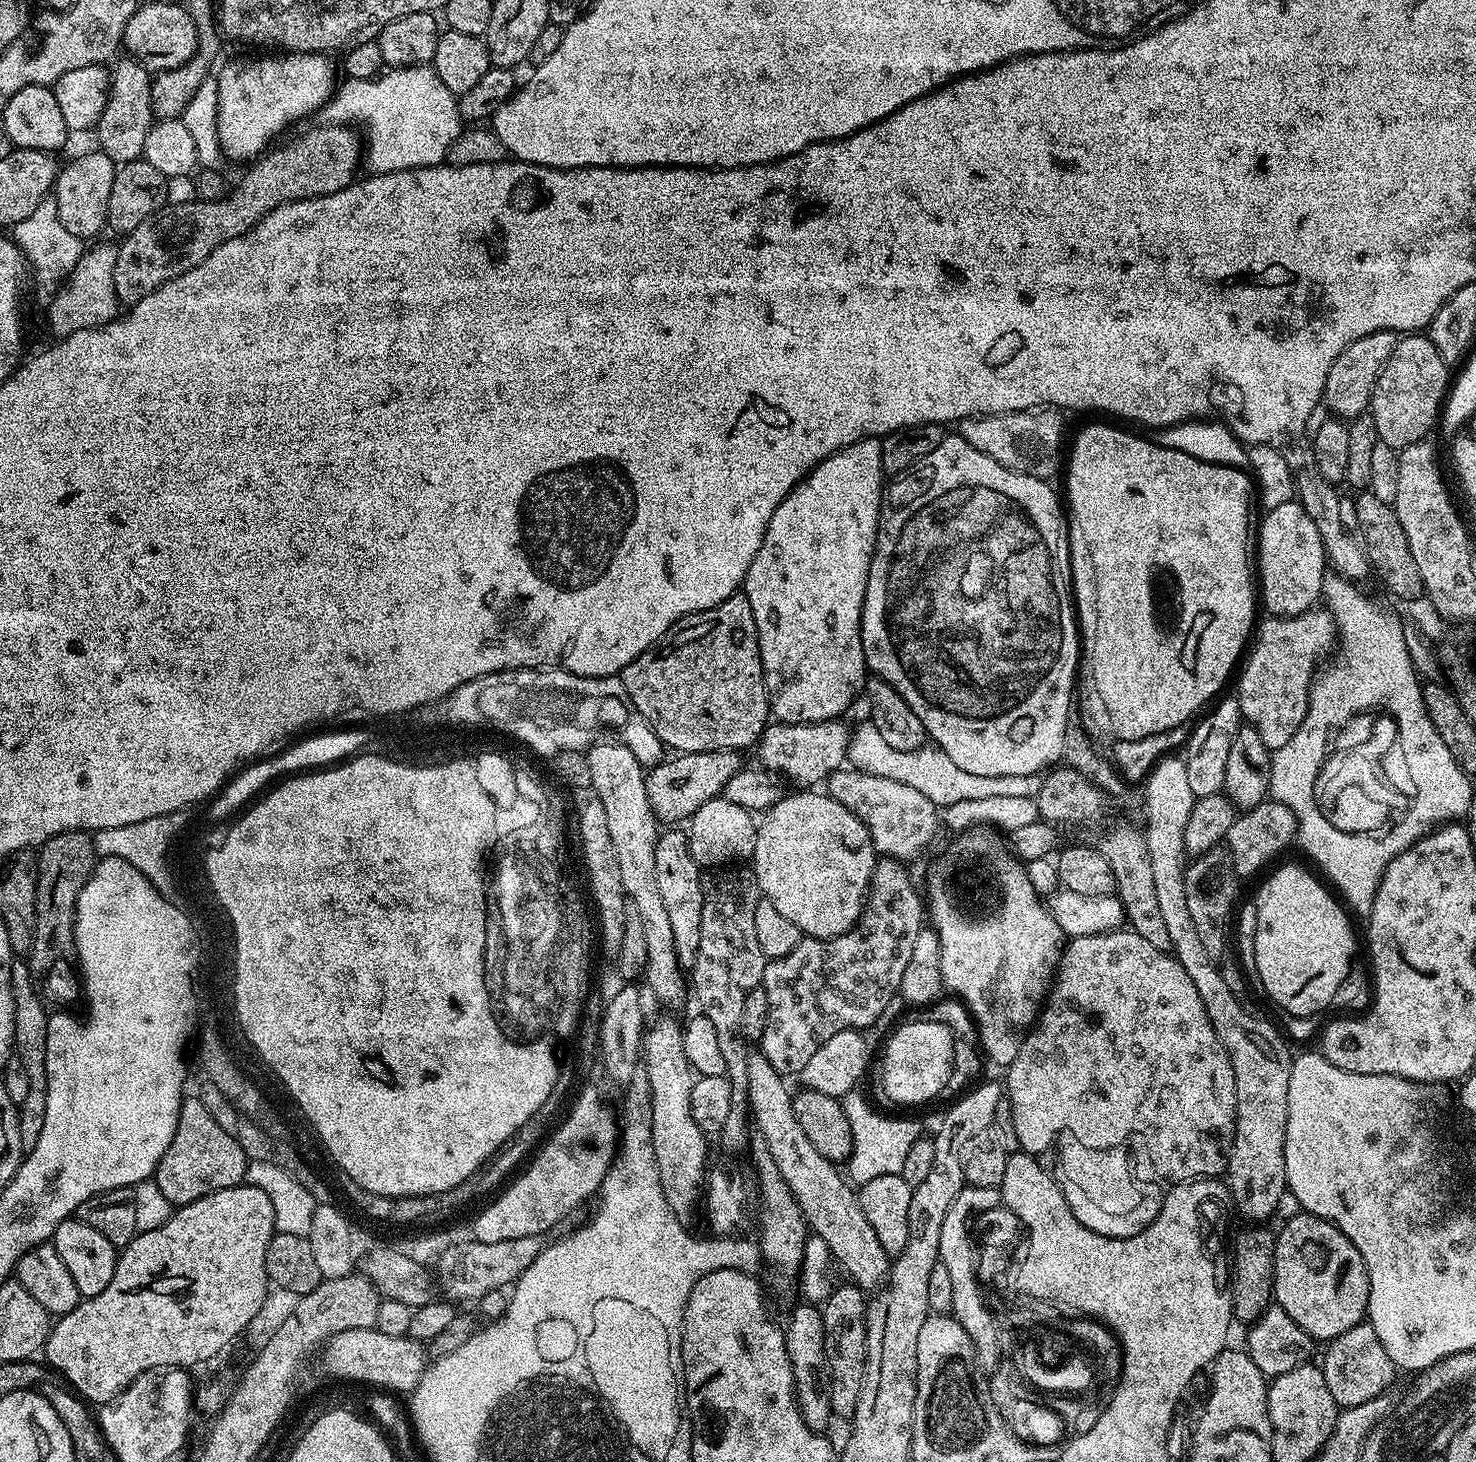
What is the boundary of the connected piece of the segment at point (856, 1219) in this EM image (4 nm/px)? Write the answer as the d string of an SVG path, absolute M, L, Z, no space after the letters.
M759 1050L749 1051L748 1060L749 1106L755 1131L770 1146L771 1157L795 1196L807 1227L818 1238L822 1238L822 1242L826 1242L833 1261L844 1267L848 1275L845 1277L856 1287L872 1290L883 1285L888 1279L890 1257L886 1250L882 1250L882 1242L878 1242L878 1234L874 1234L870 1222L866 1222L866 1214L862 1214L859 1195L853 1185L846 1182L841 1169L839 1172L836 1169L839 1167L833 1161L822 1158L822 1154L814 1150L802 1126L798 1126L792 1109L793 1093L788 1092L784 1085L787 1084L785 1077L774 1070L774 1066L770 1066L770 1062Z

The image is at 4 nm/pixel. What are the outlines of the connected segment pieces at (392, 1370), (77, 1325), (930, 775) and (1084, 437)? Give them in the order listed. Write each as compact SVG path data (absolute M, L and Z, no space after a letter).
M373 1326L336 1333L323 1345L322 1354L332 1372L354 1378L357 1385L373 1384L376 1388L389 1388L394 1394L400 1394L405 1388L418 1386L426 1367L424 1348L421 1341L409 1340L407 1336L382 1334Z
M247 1183L236 1184L233 1188L223 1188L206 1194L189 1204L179 1205L173 1211L172 1217L162 1226L158 1226L158 1230L137 1232L135 1238L123 1248L116 1257L114 1278L110 1278L110 1286L106 1286L106 1290L102 1290L102 1294L81 1299L78 1307L59 1317L51 1325L48 1340L42 1349L42 1356L45 1356L43 1359L49 1365L52 1363L73 1384L71 1387L85 1401L91 1402L93 1405L96 1403L96 1406L111 1404L125 1388L130 1386L130 1382L134 1382L134 1378L138 1378L138 1374L151 1368L170 1366L171 1368L187 1369L188 1364L196 1364L199 1360L214 1359L231 1340L236 1339L239 1335L241 1337L247 1331L251 1319L258 1313L258 1310L261 1310L263 1300L268 1296L270 1281L266 1274L266 1246L270 1244L270 1238L276 1231L274 1208L271 1206L270 1197L266 1191Z
M864 722L851 729L848 738L848 759L851 767L866 774L874 774L878 778L894 778L894 782L903 782L918 790L918 794L926 794L933 806L946 809L954 802L969 801L976 798L989 797L1023 797L1032 798L1039 794L1041 777L1030 774L1014 774L1013 776L991 776L990 774L969 774L950 762L948 755L941 748L925 746L914 750L894 750L878 734L878 726Z
M1092 424L1077 434L1076 441L1072 444L1072 457L1069 460L1067 457L1066 460L1066 472L1067 468L1066 508L1067 511L1068 508L1072 511L1072 520L1088 547L1076 546L1072 549L1074 612L1078 617L1082 656L1086 664L1088 660L1088 672L1092 675L1091 683L1099 703L1106 706L1107 723L1112 724L1115 735L1121 740L1146 738L1146 734L1159 734L1161 730L1188 724L1217 695L1215 692L1227 682L1232 667L1234 672L1258 620L1258 588L1254 583L1254 564L1253 561L1252 564L1248 561L1248 491L1253 491L1253 481L1247 471L1199 461L1181 450L1167 449L1151 438L1143 440L1132 432L1111 428L1108 424Z

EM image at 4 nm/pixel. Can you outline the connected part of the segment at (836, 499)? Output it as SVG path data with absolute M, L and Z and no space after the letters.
M879 439L859 440L838 450L813 468L795 488L790 490L790 494L786 494L786 498L782 498L778 510L774 510L774 518L770 518L766 526L762 546L758 546L758 554L754 554L754 562L750 562L750 570L742 585L742 594L750 602L750 610L754 610L754 622L758 630L758 646L764 667L764 685L768 688L770 712L781 724L809 724L843 717L845 715L843 712L855 702L856 695L859 692L861 695L865 691L866 665L860 637L860 615L864 613L864 595L868 585L872 555L876 549L876 535L880 525L880 501L884 498L885 487L886 477L882 466Z

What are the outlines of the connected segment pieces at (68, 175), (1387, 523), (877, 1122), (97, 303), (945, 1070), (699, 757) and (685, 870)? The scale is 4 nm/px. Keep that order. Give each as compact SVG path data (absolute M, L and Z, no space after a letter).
M93 150L76 156L68 165L61 167L56 174L54 198L58 202L58 218L70 234L81 238L96 236L105 231L110 206L110 189L114 186L117 165L104 152Z
M1364 490L1355 497L1358 512L1358 526L1355 531L1364 545L1364 553L1374 576L1384 583L1384 588L1392 596L1400 600L1416 600L1424 596L1424 579L1418 574L1418 565L1414 563L1414 554L1410 554L1410 544L1406 542L1406 534L1402 530L1402 522L1398 522L1395 507L1382 498L1374 498L1371 490Z
M860 1090L847 1092L842 1098L846 1118L850 1122L850 1134L852 1135L852 1152L846 1161L846 1176L853 1185L859 1186L870 1182L870 1178L882 1178L882 1174L900 1175L902 1161L910 1151L910 1146L922 1135L919 1128L912 1120L895 1120L892 1116L883 1116L875 1112L864 1101Z
M96 244L82 254L78 266L55 289L56 297L48 304L48 328L53 337L63 338L78 334L78 330L90 330L116 319L122 305L114 286L114 262L117 245Z
M927 1018L902 1024L887 1037L883 1045L884 1092L896 1104L924 1104L934 1099L936 1092L943 1093L944 1083L950 1078L954 1058L952 1029Z
M685 752L665 758L647 769L646 798L654 810L657 821L668 826L676 826L679 820L687 821L703 803L719 797L723 788L734 774L742 767L741 753L731 752Z
M680 830L661 831L660 840L654 850L654 874L658 874L658 891L670 918L670 927L674 934L674 950L678 954L678 962L681 968L691 970L695 966L695 958L701 941L702 868L691 856L687 835L683 831L676 831Z

